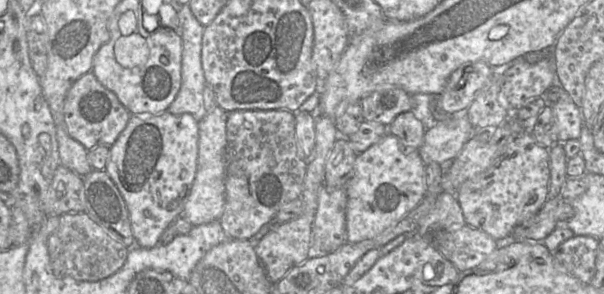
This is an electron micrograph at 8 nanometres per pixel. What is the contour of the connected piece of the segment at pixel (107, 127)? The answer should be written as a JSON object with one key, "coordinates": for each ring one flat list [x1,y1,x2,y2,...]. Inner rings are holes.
{"coordinates":[[92,72,86,73,73,83,65,98,63,115,69,136,87,150,98,146,110,147,132,116,117,96,104,87]]}

